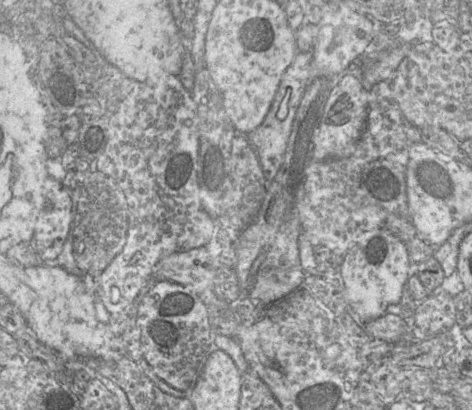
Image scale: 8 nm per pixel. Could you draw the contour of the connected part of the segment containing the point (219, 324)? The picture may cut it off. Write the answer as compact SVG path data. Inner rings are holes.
M156 280L137 310L143 358L155 374L178 390L192 390L216 335L236 338L238 323L225 317L209 317L203 300L191 288L170 280Z

